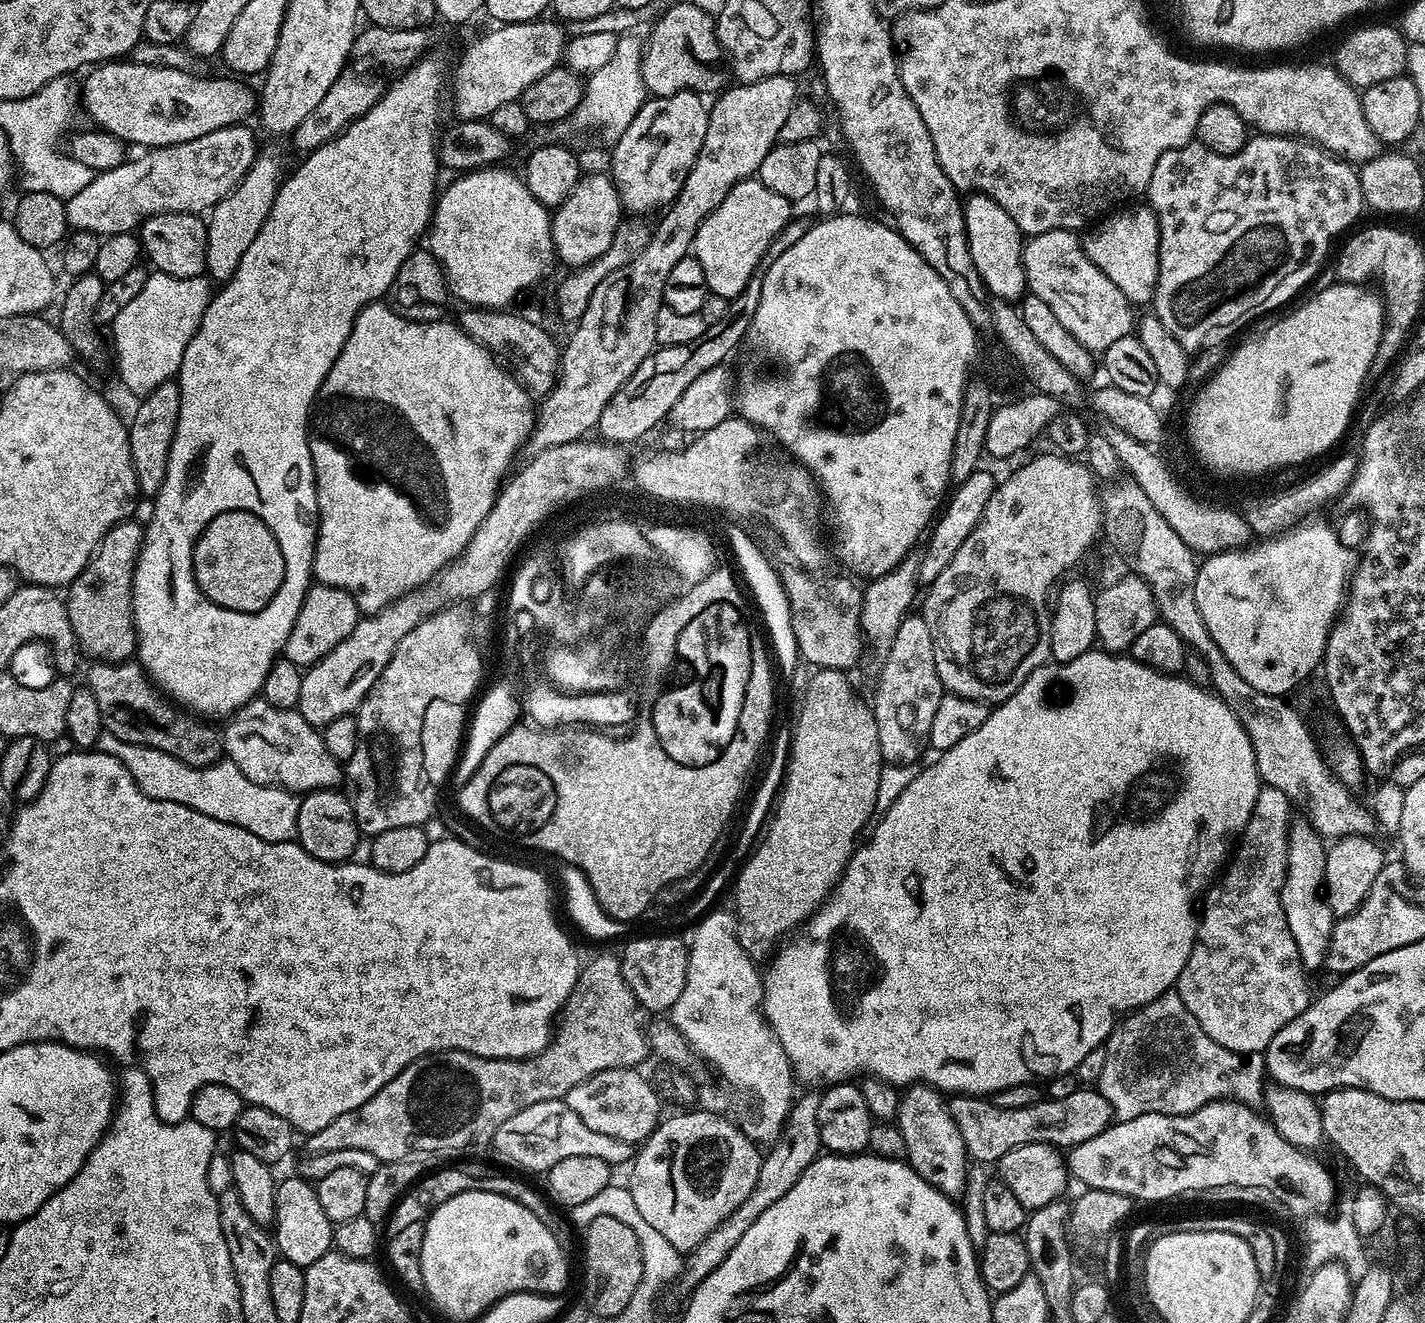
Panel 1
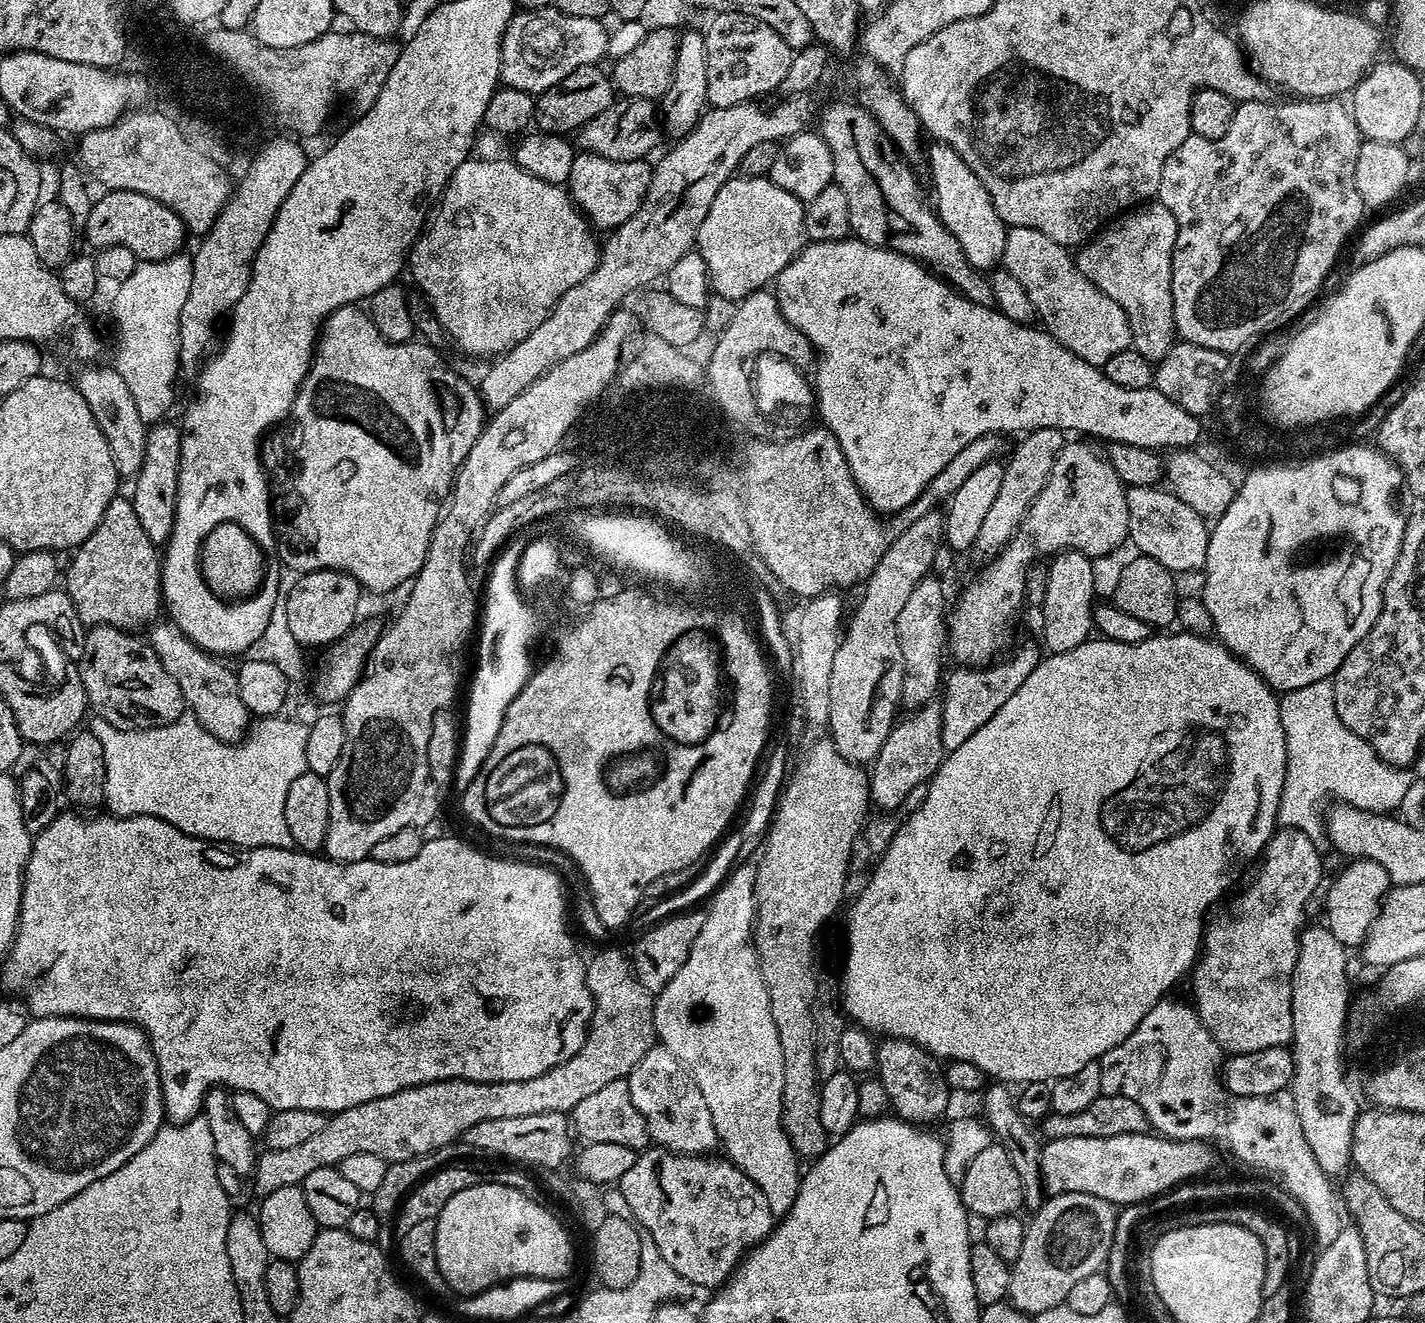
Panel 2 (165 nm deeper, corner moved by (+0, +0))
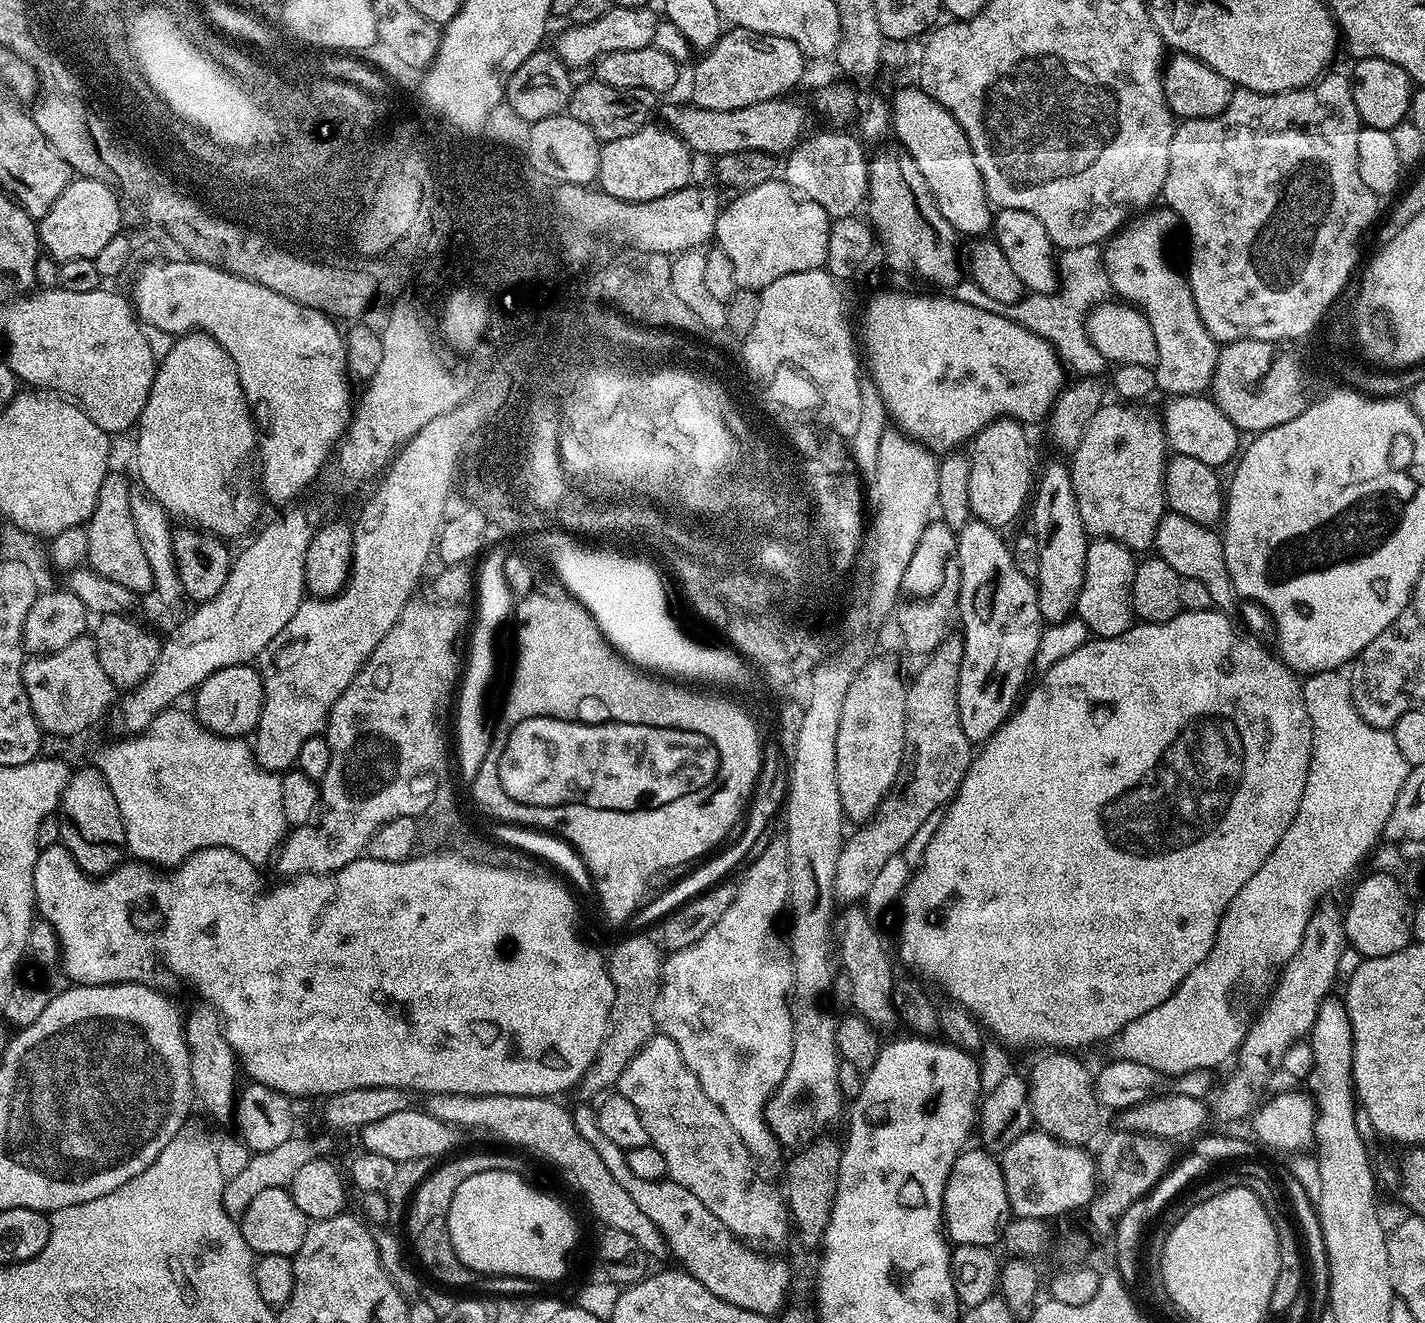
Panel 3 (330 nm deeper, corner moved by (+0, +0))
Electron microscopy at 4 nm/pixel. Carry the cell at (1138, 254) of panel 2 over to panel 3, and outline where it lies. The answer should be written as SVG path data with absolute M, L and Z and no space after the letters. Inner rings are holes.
M1159 206L1160 208L1150 208L1143 211L1140 215L1133 217L1130 221L1127 221L1119 232L1115 233L1106 243L1105 252L1102 252L1102 267L1104 269L1105 276L1111 282L1112 292L1119 299L1126 301L1127 303L1135 305L1147 317L1150 322L1150 330L1154 330L1154 342L1158 344L1158 358L1155 362L1156 369L1156 386L1157 389L1162 393L1165 392L1165 397L1171 398L1174 396L1198 396L1207 393L1212 386L1212 375L1216 369L1216 363L1218 362L1218 354L1220 353L1220 348L1218 347L1218 342L1215 338L1211 336L1206 330L1206 326L1202 322L1201 316L1197 312L1197 307L1193 304L1193 294L1188 288L1187 277L1180 271L1180 273L1174 268L1173 264L1168 258L1168 242L1176 228L1178 228L1178 221L1176 219L1176 214L1172 209L1166 206Z

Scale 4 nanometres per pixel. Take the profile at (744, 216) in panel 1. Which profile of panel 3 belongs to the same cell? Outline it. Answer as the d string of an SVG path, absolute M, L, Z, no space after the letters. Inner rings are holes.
M780 178L762 182L762 186L754 186L754 190L746 190L731 198L733 200L729 204L727 201L720 209L714 240L726 258L730 258L737 289L761 290L786 274L825 267L832 220L818 202L801 198Z

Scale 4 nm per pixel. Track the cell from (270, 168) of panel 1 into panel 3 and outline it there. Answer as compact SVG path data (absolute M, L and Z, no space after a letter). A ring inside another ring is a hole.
M190 332L173 339L168 353L159 357L156 377L134 435L139 487L158 501L169 517L176 519L177 516L185 525L224 542L236 540L239 536L247 537L257 527L256 519L260 516L262 505L257 485L240 479L248 468L248 459L251 456L253 459L257 451L258 429L252 419L252 409L244 397L238 370L230 354L226 354L226 350L222 350L212 336L204 332Z

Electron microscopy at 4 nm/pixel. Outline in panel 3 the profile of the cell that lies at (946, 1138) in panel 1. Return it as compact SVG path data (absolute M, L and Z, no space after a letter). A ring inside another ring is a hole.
M844 906L834 920L834 948L840 951L842 973L851 981L851 1011L875 1030L897 1027L898 1013L892 1004L892 964L884 953L877 926L863 907Z

